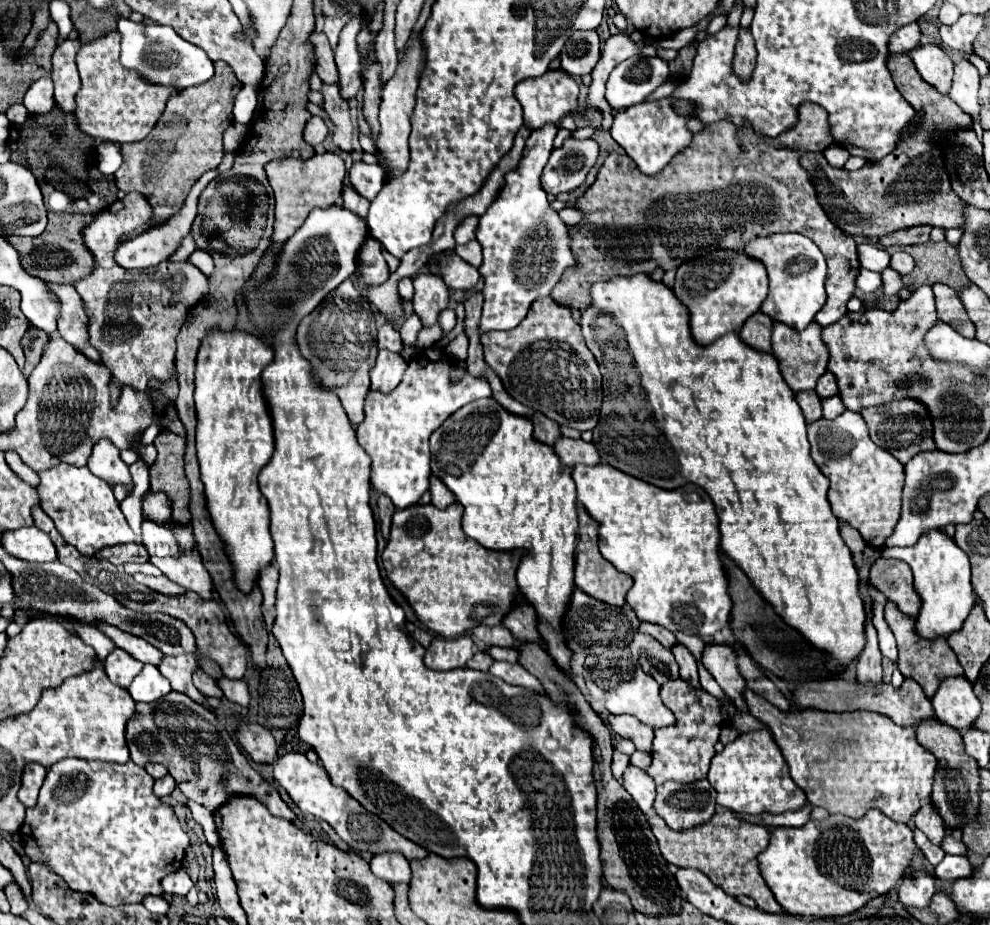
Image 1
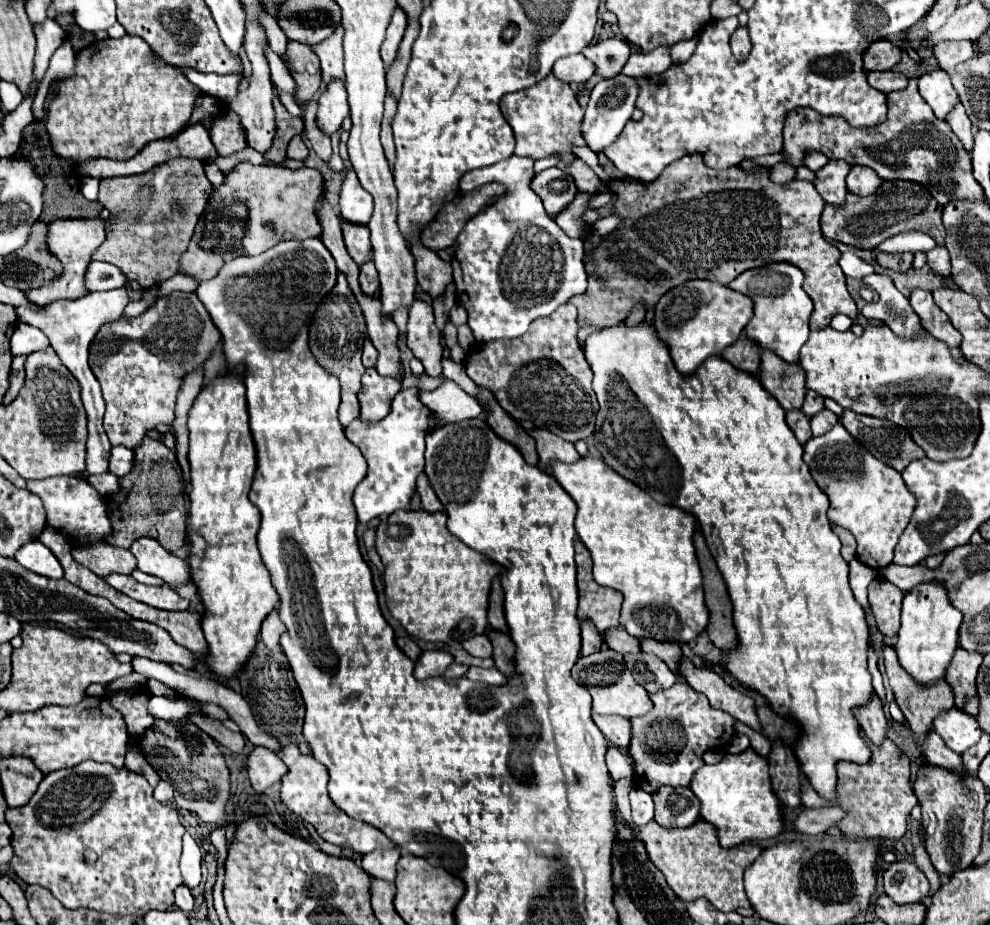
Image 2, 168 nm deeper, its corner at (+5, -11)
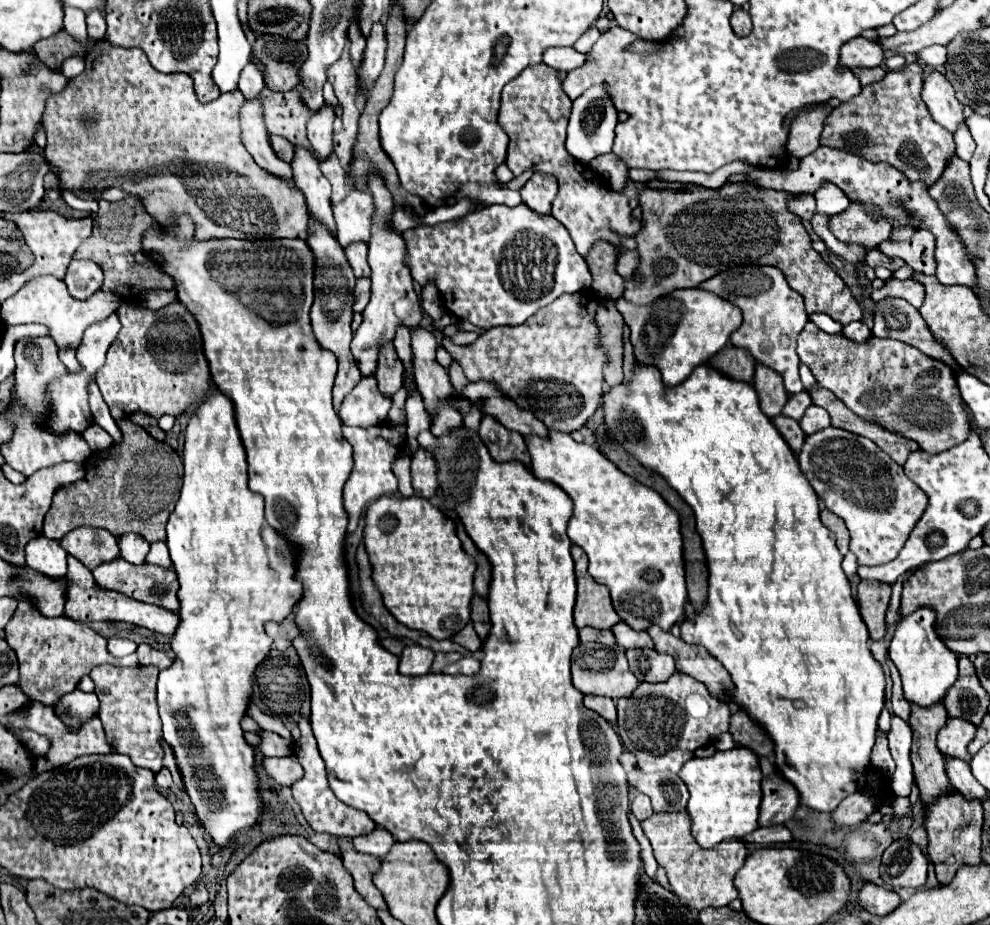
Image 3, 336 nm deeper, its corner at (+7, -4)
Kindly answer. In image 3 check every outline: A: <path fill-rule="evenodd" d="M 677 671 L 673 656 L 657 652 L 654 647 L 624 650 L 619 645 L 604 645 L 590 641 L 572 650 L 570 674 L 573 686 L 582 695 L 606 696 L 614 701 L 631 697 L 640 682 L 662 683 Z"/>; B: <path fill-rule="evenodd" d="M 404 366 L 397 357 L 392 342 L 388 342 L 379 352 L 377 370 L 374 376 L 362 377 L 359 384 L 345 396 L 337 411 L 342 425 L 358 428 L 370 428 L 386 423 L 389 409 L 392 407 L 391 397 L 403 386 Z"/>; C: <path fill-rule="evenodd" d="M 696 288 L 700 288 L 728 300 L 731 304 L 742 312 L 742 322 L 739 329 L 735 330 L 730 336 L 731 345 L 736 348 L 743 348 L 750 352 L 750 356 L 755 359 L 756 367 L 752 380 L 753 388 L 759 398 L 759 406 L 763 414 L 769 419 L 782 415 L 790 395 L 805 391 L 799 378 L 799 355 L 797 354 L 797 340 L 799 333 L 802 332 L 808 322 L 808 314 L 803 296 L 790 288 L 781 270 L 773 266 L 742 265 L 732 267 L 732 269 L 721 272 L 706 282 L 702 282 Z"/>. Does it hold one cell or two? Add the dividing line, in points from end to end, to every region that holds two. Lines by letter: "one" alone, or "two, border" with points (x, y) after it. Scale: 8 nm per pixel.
A: two, border (626, 651), (625, 657), (628, 667), (639, 682)
B: two, border (374, 376), (378, 389), (390, 398)
C: two, border (756, 363), (762, 363), (772, 368), (781, 378), (784, 389), (789, 395)

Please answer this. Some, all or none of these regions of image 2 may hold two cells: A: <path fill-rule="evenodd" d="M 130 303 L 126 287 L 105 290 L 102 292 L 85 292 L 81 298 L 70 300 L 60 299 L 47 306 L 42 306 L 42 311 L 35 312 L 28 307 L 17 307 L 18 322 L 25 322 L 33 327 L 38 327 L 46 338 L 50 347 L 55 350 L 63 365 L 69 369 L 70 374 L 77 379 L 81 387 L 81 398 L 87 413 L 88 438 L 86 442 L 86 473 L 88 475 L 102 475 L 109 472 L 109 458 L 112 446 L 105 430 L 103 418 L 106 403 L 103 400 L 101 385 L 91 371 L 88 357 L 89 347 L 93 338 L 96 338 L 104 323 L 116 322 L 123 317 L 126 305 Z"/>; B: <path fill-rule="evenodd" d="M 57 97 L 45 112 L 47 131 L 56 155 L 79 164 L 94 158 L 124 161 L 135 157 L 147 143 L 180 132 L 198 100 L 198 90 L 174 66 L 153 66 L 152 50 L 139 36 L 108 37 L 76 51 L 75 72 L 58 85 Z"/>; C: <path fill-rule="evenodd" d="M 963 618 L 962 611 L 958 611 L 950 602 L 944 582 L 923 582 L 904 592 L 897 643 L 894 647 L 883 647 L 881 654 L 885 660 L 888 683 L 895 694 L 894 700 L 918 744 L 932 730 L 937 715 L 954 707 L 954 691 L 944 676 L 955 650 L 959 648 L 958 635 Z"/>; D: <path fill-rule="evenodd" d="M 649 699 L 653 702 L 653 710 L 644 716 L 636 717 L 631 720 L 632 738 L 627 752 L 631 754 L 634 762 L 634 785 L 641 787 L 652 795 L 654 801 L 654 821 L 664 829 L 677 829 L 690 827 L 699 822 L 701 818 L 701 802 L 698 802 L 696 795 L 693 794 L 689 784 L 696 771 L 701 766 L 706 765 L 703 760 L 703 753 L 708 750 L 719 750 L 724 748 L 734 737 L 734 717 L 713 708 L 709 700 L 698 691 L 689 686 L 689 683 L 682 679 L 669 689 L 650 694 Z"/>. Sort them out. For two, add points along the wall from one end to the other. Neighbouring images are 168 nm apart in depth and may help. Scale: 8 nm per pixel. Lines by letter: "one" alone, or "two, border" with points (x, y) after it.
A: one
B: one
C: two, border (894, 647), (898, 662), (919, 683), (926, 684), (943, 678)
D: two, border (688, 787), (665, 784), (658, 787), (651, 794)

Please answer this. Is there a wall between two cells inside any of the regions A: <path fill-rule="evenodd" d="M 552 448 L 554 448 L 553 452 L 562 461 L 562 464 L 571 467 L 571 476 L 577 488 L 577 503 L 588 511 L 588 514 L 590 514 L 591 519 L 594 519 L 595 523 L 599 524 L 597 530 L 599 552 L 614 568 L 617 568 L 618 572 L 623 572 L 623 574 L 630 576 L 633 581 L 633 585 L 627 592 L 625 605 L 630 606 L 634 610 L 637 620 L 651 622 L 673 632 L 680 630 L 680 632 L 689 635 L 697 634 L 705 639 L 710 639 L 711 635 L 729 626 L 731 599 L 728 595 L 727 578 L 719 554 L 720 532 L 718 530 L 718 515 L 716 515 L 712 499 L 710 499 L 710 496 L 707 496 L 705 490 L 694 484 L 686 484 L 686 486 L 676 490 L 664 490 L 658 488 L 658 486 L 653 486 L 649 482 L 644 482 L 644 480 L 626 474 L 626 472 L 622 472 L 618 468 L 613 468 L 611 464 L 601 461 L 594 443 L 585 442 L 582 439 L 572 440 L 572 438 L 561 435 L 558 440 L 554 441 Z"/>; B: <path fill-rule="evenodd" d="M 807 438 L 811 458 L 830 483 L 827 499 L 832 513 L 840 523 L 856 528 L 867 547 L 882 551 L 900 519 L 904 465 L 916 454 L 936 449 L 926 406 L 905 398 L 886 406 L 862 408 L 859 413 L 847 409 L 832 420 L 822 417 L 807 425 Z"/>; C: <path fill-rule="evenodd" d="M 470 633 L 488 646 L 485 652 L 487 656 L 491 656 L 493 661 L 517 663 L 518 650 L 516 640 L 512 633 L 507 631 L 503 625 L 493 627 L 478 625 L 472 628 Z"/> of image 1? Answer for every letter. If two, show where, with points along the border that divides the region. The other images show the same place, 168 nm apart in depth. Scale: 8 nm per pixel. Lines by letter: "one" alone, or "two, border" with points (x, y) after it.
A: two, border (600, 460), (598, 463), (586, 464), (578, 462), (570, 466)
B: two, border (859, 413), (866, 424), (869, 437), (879, 447), (889, 451), (903, 465)
C: two, border (488, 646), (502, 646), (515, 646)

